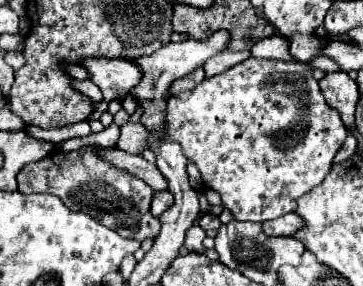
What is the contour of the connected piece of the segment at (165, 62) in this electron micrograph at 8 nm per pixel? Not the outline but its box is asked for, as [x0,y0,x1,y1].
[132,30,230,130]

